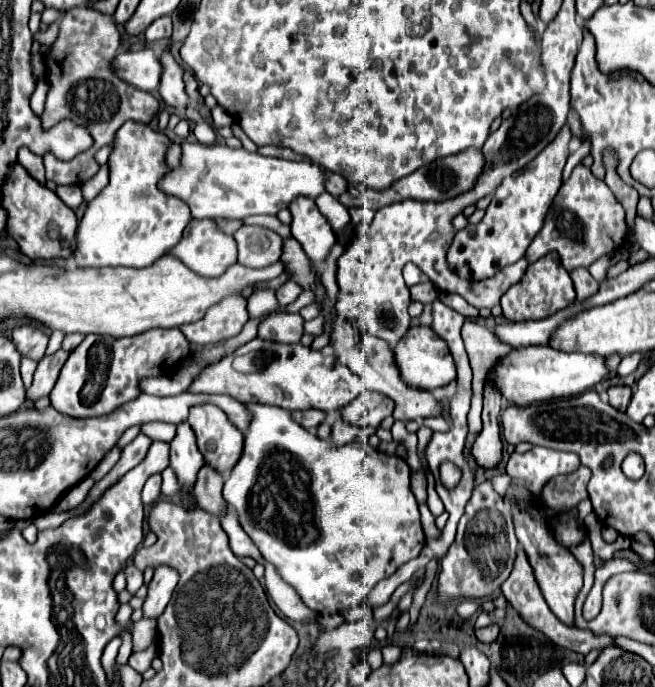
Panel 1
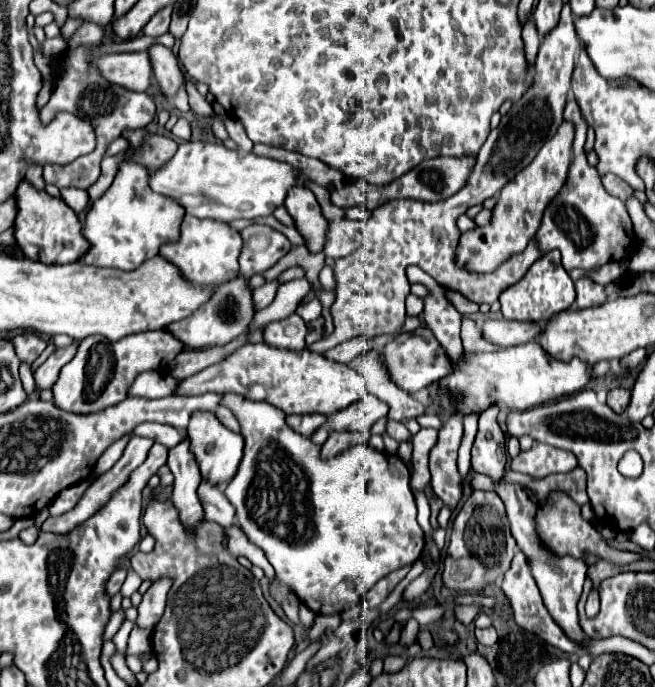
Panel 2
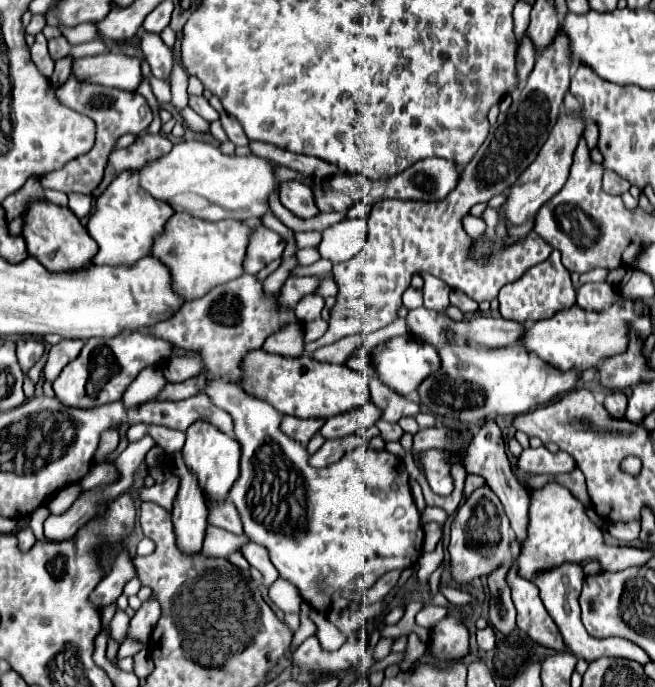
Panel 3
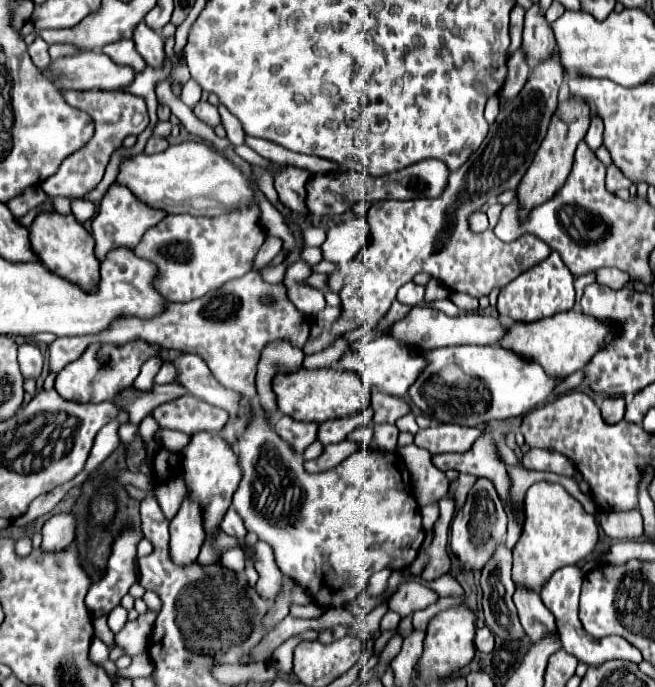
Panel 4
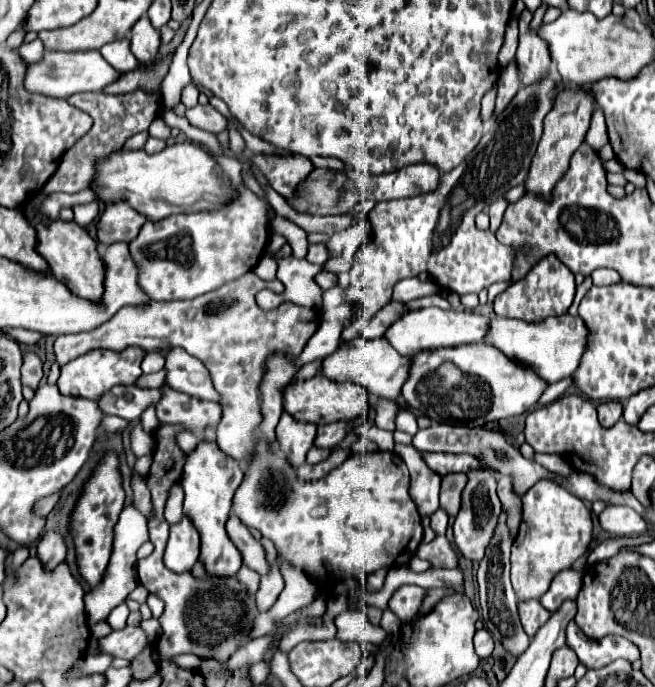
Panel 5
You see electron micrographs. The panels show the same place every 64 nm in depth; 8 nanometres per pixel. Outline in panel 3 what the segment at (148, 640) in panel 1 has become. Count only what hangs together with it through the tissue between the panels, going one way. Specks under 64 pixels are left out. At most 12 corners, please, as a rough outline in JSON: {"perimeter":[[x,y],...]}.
{"perimeter":[[126,639],[119,647],[118,658],[133,657],[146,646]]}

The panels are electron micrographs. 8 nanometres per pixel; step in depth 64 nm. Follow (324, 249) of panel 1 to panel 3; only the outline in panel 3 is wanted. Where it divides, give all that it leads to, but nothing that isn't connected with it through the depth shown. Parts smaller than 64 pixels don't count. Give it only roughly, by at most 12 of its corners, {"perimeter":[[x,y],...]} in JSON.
{"perimeter":[[298,180],[280,182],[282,206],[298,218],[318,214],[312,190]]}

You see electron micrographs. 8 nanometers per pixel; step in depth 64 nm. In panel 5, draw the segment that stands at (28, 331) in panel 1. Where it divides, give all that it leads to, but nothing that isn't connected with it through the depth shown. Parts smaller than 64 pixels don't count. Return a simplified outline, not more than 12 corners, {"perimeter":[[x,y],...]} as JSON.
{"perimeter":[[24,352],[22,386],[36,390],[42,380],[42,362]]}

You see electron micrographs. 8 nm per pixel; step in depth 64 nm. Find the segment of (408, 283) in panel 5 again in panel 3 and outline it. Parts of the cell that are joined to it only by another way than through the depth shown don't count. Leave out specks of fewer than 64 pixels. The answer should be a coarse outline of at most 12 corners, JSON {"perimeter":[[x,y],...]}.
{"perimeter":[[408,288],[402,304],[408,310],[422,306],[422,290]]}

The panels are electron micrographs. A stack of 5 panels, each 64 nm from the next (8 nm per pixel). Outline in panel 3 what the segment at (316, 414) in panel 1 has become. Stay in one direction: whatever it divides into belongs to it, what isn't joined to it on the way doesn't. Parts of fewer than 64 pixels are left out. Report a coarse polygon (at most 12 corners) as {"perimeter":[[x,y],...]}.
{"perimeter":[[284,416],[280,430],[300,444],[322,428],[322,418]]}

